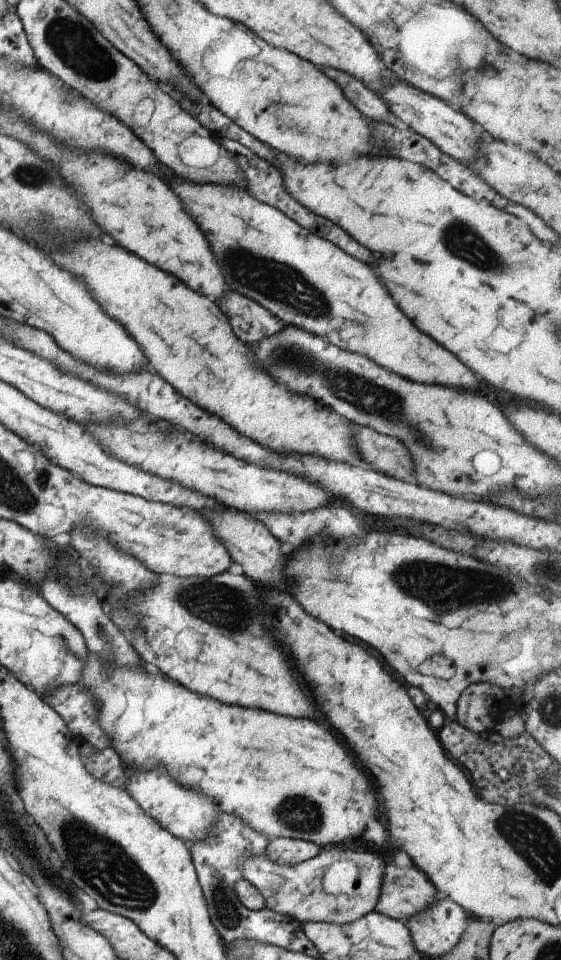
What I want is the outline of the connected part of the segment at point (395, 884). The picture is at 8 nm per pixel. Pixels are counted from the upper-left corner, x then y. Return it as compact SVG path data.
M386 864L382 892L377 900L375 912L394 920L407 922L418 912L426 910L438 897L436 888L415 865L396 868Z

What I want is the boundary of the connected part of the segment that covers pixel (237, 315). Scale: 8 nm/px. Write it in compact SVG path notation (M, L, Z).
M236 291L226 292L226 296L216 302L220 310L228 316L234 334L245 344L255 345L262 342L264 338L274 336L286 326L280 318Z

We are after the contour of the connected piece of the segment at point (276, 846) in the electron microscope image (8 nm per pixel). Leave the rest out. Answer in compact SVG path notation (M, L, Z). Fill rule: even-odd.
M274 837L269 842L265 854L266 858L270 858L272 862L278 862L282 866L297 866L318 856L320 852L322 852L321 847L311 841Z

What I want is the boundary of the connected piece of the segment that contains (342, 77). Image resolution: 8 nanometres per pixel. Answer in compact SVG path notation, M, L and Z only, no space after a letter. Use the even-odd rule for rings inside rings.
M321 68L321 70L340 86L347 100L350 100L365 118L374 122L392 124L398 128L402 127L402 124L391 115L388 106L374 91L362 84L362 80L348 75L346 72L334 70L334 68Z

